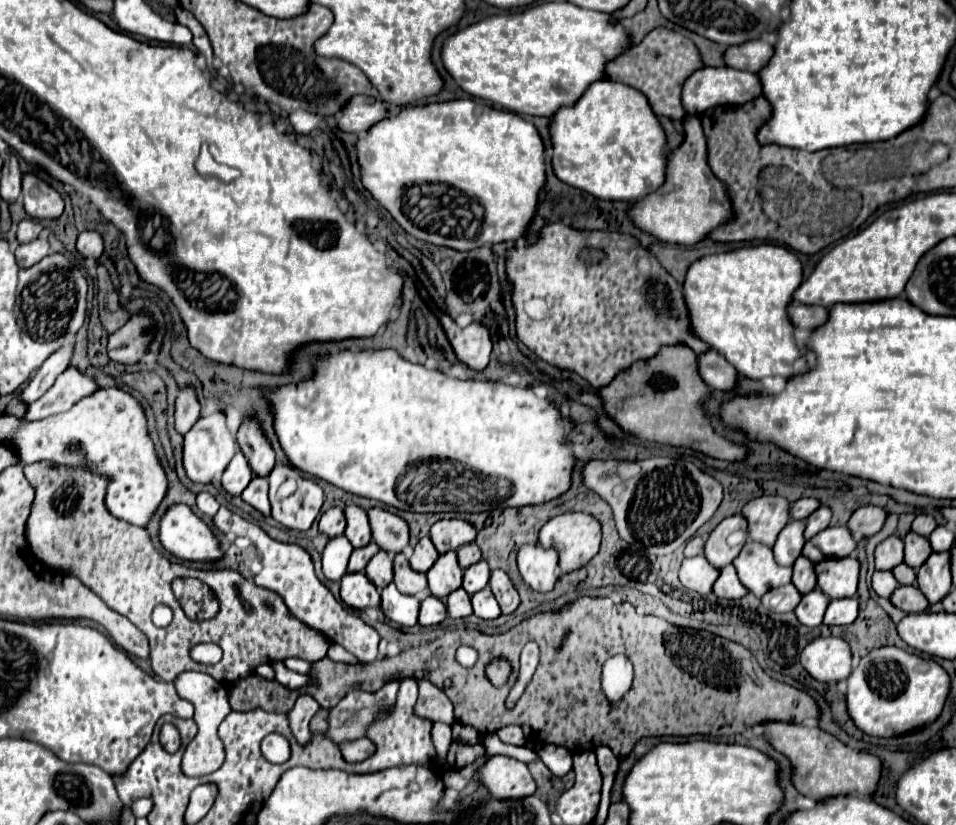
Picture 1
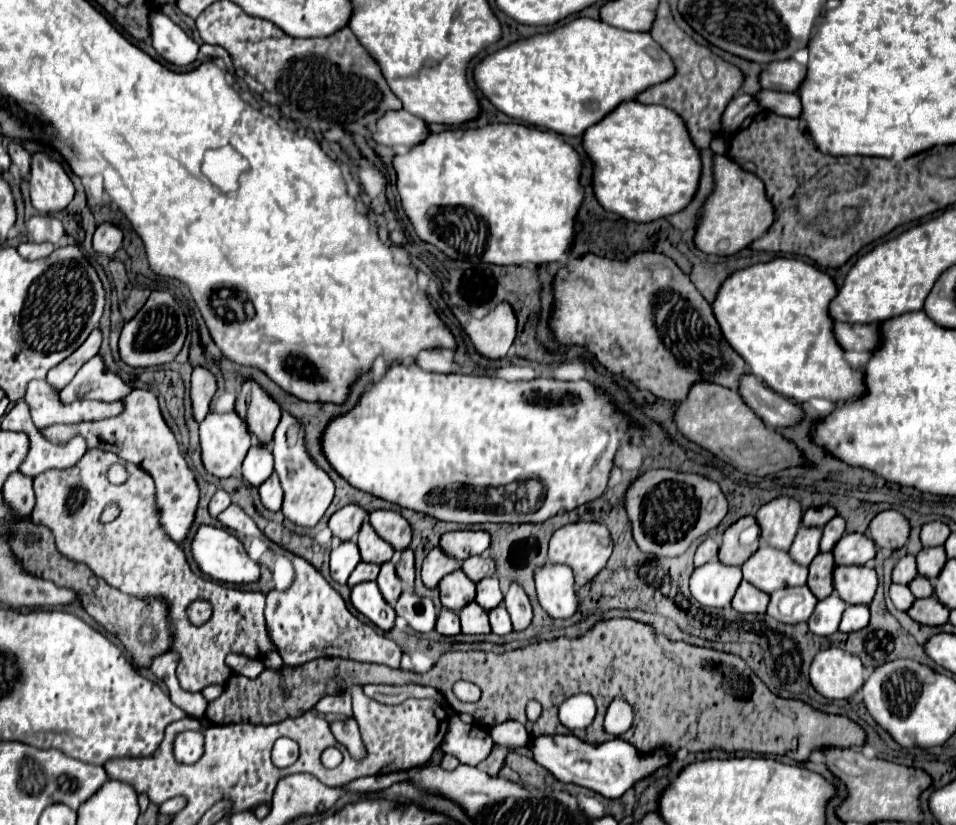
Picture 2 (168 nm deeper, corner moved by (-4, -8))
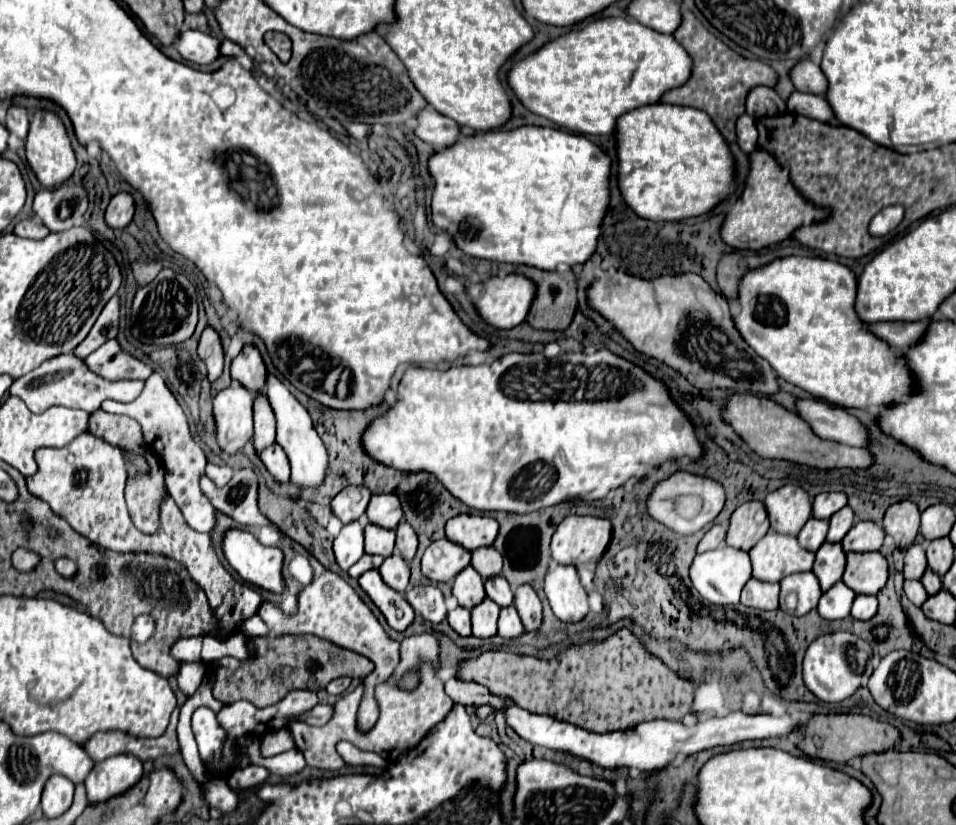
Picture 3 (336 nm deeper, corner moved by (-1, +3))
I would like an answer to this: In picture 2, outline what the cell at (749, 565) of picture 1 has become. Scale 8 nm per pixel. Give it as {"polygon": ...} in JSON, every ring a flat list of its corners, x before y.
{"polygon":[[760,546,752,558,742,566,744,580,756,586,758,590,772,594,780,588,804,586,808,568,798,566,784,550,776,550,770,546]]}

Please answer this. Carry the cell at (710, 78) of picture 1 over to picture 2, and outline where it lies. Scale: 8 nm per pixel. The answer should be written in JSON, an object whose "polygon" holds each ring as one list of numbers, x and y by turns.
{"polygon":[[760,90,754,98,760,104,760,108,770,110,774,114,788,116,788,118,798,118,798,114,800,114,800,100,796,100,796,94]]}

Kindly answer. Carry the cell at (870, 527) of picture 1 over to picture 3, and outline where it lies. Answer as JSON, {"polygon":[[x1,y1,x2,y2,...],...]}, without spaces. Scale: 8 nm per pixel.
{"polygon":[[901,501,887,509,883,529,895,539,897,549,907,549,915,541,919,533,919,515,917,505,911,501]]}

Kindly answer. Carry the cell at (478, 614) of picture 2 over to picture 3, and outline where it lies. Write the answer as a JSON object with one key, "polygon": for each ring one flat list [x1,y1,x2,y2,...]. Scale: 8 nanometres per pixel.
{"polygon":[[485,599,481,605,477,605,477,609,471,611,471,623,473,623,473,635,487,639,497,635,497,619,499,619,499,607]]}

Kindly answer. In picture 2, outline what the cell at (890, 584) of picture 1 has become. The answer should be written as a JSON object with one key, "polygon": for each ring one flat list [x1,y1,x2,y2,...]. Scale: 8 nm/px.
{"polygon":[[892,584,890,586,890,598,892,598,892,604,898,608,898,610,908,610,912,606,912,602,916,600,910,592,908,586,904,584]]}

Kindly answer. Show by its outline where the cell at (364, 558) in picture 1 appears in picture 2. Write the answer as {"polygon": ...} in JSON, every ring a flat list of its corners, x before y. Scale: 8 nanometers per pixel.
{"polygon":[[360,562,360,564,354,568,354,572,350,574,350,578,348,578,348,586,356,586,356,584,360,584,360,582,376,580,378,570,380,570,380,566,376,566,376,564]]}

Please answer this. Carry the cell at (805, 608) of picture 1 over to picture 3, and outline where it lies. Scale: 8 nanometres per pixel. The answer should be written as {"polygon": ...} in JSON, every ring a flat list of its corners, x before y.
{"polygon":[[839,581,827,593,823,593,823,597,819,599,817,611,823,619,829,619,829,621,845,619,851,613,851,605,855,597,857,593,853,593,853,589,849,589,843,581]]}

